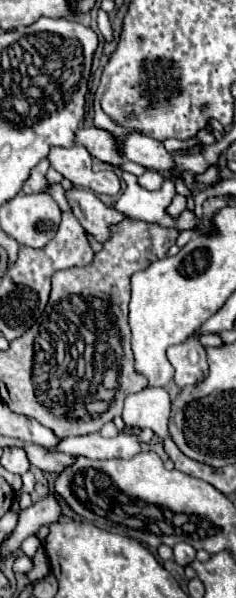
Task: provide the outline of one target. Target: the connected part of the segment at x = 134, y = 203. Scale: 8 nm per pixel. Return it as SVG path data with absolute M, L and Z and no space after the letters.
M122 172L123 181L126 183L125 191L123 195L119 195L119 199L111 205L113 209L117 209L119 213L123 213L125 217L129 219L141 219L145 223L155 223L155 225L161 225L161 227L175 227L177 231L191 231L191 229L197 229L199 233L217 233L217 227L215 223L203 223L203 219L199 219L193 211L185 209L179 217L171 217L167 213L167 207L171 205L173 197L175 197L175 183L171 179L167 179L159 191L143 191L143 187L137 183L137 177L131 173Z

